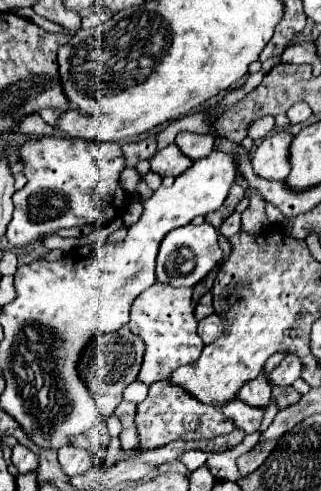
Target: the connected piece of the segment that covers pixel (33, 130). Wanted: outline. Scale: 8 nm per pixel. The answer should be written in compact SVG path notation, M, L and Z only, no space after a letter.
M38 113L24 117L24 119L20 121L20 125L18 125L18 133L38 135L38 137L44 137L44 135L58 135L58 131L52 129L48 123L44 123Z

